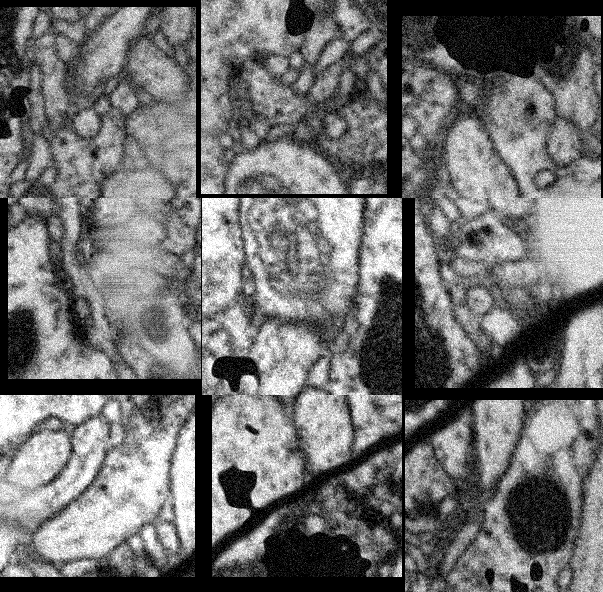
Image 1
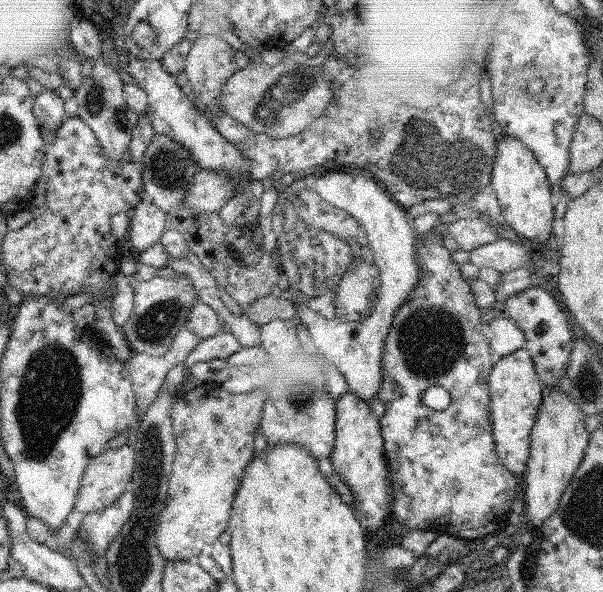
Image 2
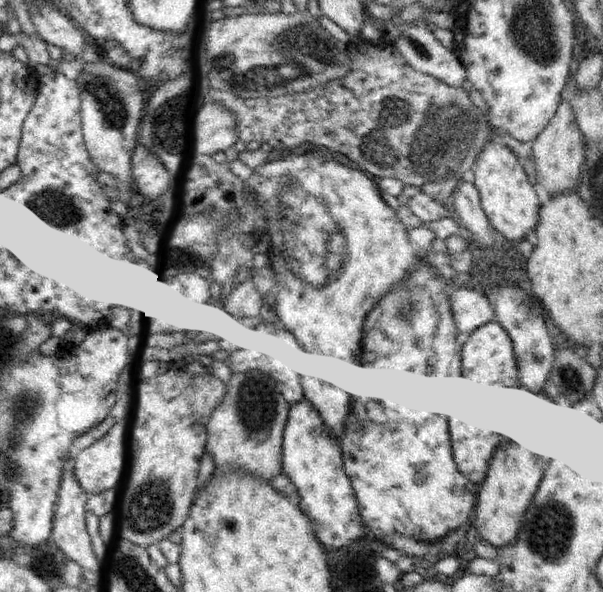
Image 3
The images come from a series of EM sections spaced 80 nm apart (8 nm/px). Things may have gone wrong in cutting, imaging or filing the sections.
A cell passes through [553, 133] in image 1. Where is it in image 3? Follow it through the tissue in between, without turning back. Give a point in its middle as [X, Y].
[558, 153]

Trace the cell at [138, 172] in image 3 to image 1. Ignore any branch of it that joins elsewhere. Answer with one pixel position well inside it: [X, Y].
[112, 209]

